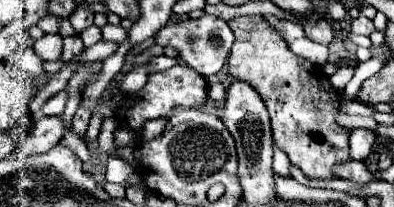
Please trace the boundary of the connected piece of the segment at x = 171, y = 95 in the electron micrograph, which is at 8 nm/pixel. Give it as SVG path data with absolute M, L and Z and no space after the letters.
M176 64L175 66L155 73L149 77L147 85L139 91L139 93L133 93L129 95L129 99L139 99L141 103L125 103L121 109L119 109L119 119L121 123L127 127L127 129L141 129L141 125L147 121L147 119L155 119L155 117L167 117L169 111L173 107L197 107L201 103L205 103L205 79L201 75L197 75L194 69L191 69L187 65L181 66Z

